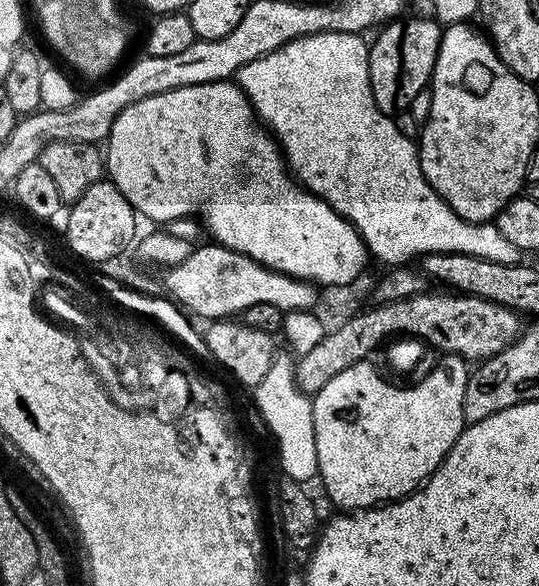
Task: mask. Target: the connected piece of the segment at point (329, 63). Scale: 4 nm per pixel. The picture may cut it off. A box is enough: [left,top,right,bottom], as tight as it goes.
[243,33,523,267]

